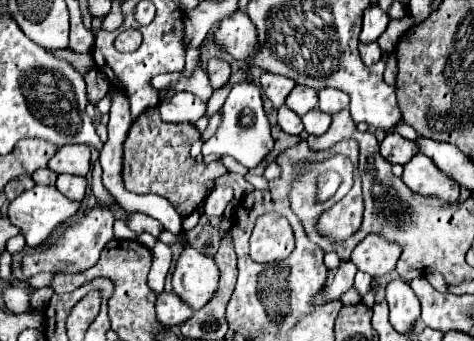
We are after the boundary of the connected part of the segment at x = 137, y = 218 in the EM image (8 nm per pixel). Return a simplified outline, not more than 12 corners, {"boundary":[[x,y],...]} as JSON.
{"boundary":[[130,213],[128,225],[136,235],[158,233],[156,219]]}

